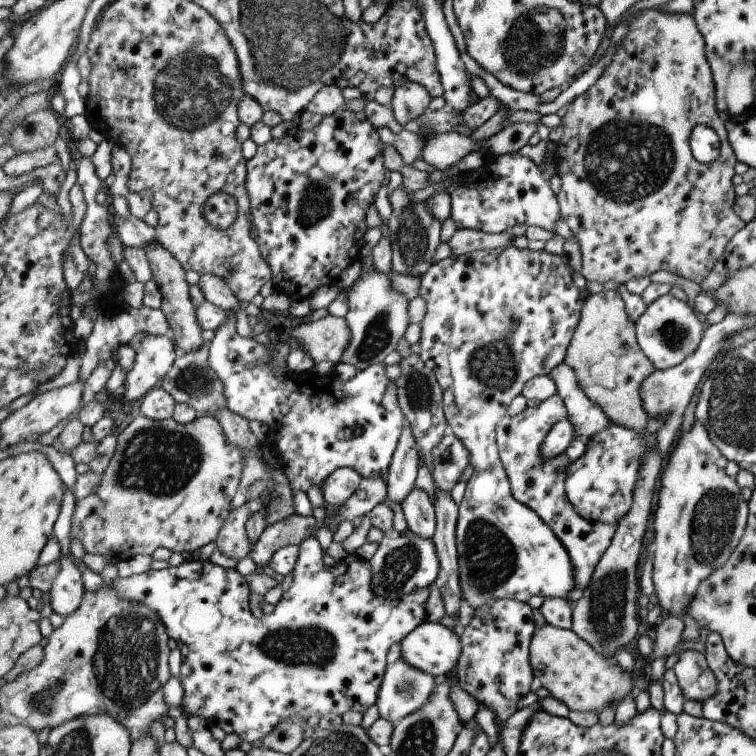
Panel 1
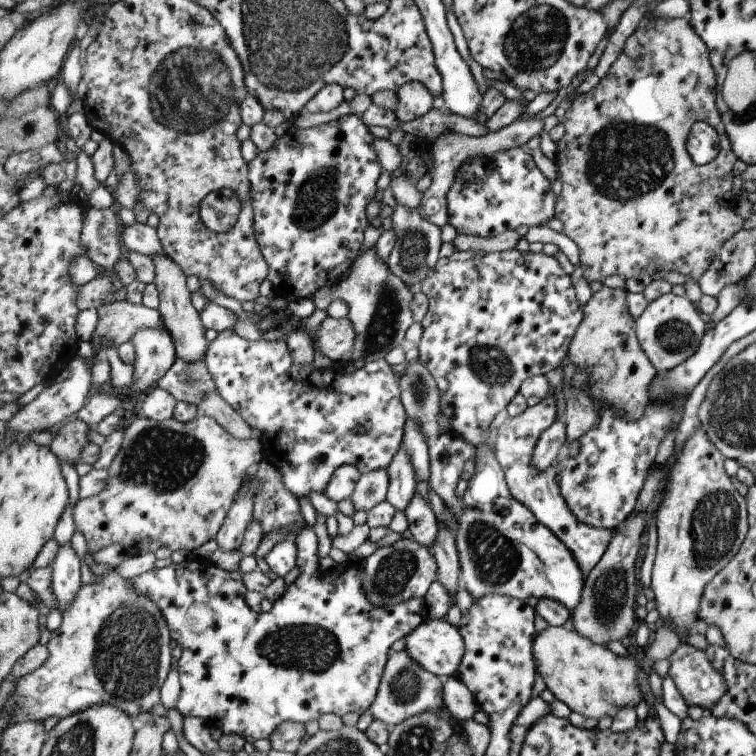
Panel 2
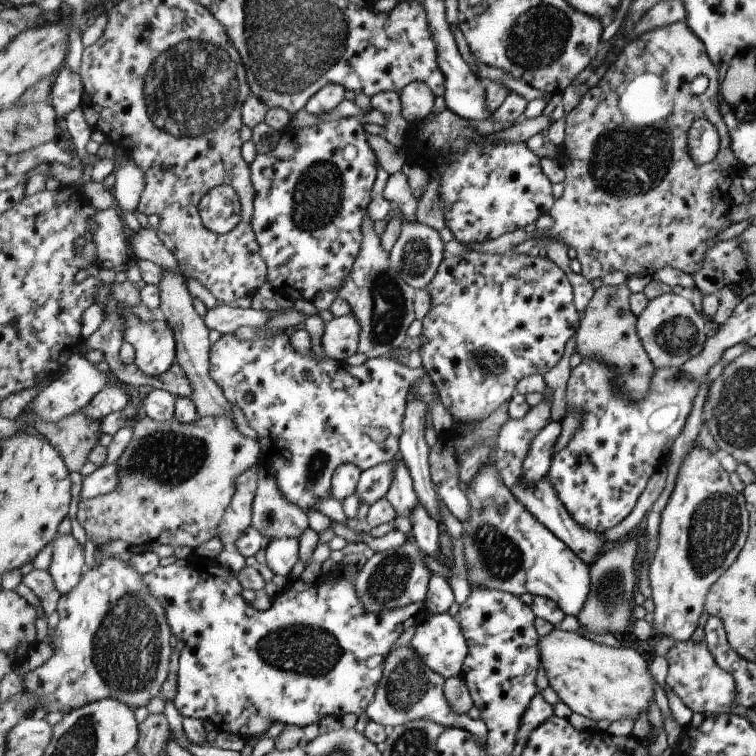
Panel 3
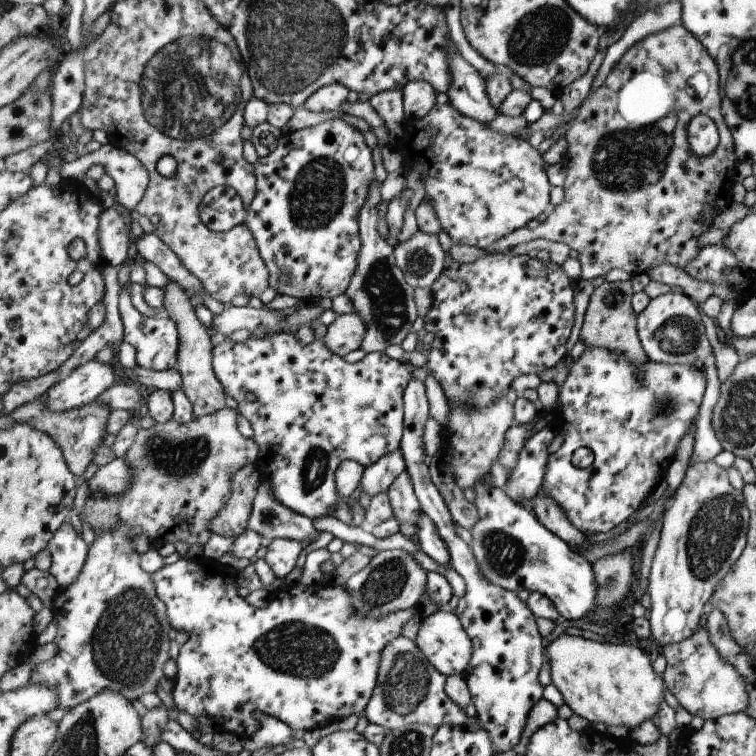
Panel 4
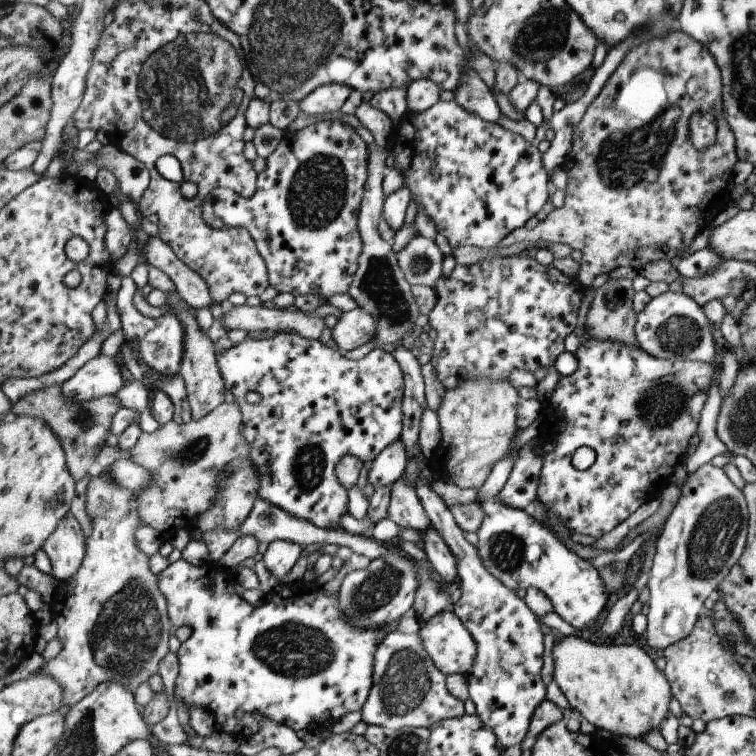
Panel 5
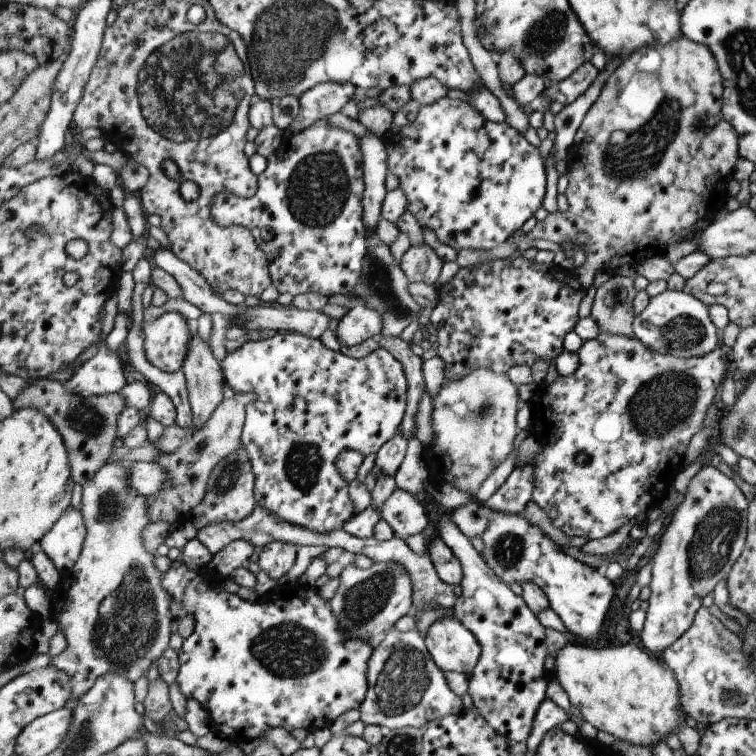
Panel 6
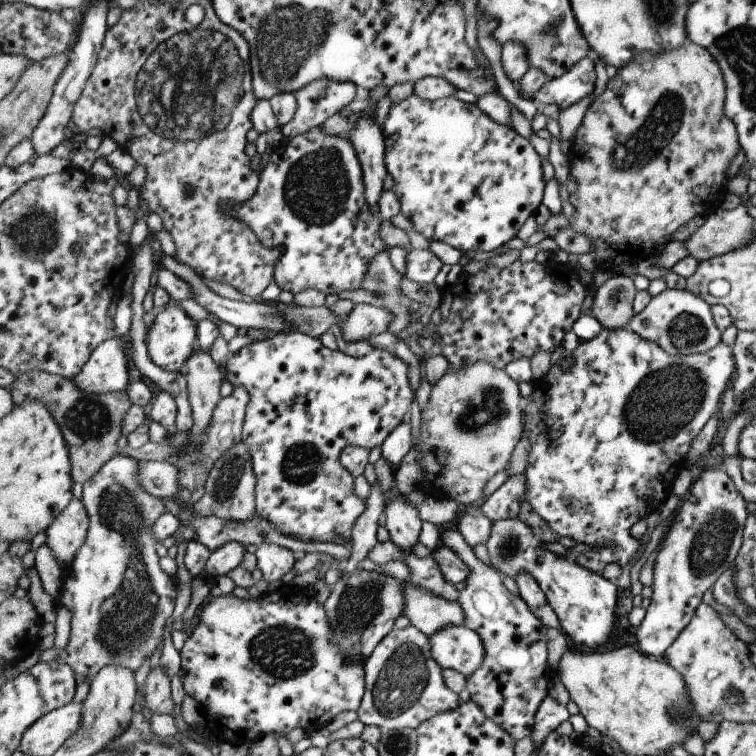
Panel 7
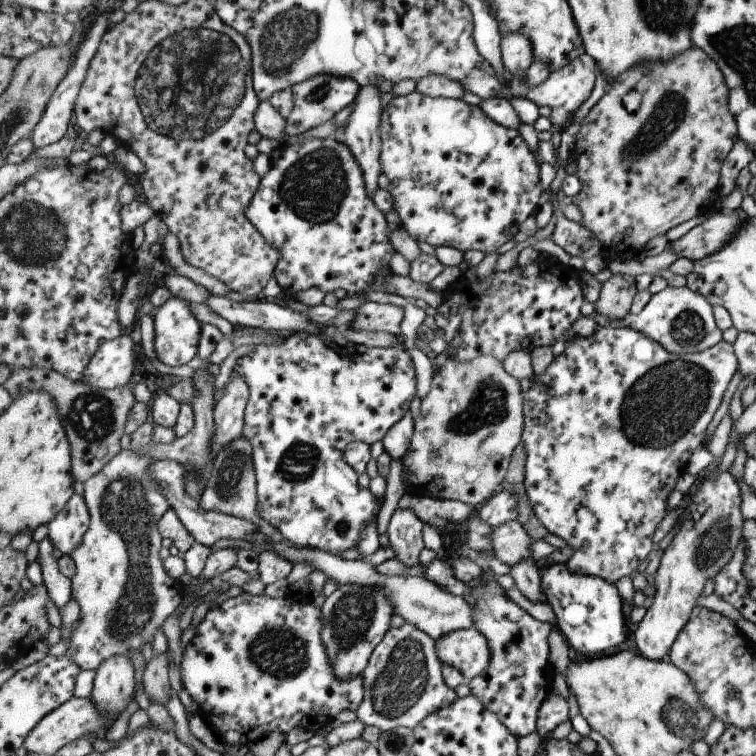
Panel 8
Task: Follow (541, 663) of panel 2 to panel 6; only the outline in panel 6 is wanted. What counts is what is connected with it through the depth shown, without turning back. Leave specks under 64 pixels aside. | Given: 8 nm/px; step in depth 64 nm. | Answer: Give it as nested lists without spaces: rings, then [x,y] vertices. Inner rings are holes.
[[[571,639],[555,658],[554,677],[568,694],[573,706],[579,708],[583,720],[590,723],[597,731],[605,730],[616,740],[627,740],[633,745],[648,746],[664,741],[667,734],[676,734],[682,720],[675,712],[675,705],[680,704],[680,682],[674,672],[667,668],[659,657],[651,658],[649,650],[641,650],[635,644],[627,643],[618,647],[592,648],[583,642]]]

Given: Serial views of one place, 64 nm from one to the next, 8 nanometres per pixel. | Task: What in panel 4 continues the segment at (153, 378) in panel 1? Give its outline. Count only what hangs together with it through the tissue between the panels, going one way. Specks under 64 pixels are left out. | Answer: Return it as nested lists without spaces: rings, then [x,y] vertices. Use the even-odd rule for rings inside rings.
[[[129,290],[120,292],[120,313],[124,322],[124,340],[136,350],[137,366],[152,371],[166,371],[178,364],[179,331],[177,323],[169,316],[167,319],[145,317],[133,304]]]

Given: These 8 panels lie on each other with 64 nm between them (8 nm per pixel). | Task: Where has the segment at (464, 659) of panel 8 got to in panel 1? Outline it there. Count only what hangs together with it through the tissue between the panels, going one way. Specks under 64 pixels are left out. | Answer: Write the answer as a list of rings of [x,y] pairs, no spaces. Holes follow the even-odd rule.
[[[429,620],[409,633],[400,646],[403,660],[438,679],[455,672],[464,650],[455,630]]]

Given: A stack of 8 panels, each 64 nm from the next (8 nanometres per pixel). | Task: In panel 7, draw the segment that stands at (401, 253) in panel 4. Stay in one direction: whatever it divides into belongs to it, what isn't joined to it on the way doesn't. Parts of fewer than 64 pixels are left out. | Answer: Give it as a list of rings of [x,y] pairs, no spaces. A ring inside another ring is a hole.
[[[414,248],[407,255],[406,276],[424,287],[435,282],[444,262],[430,249]]]

